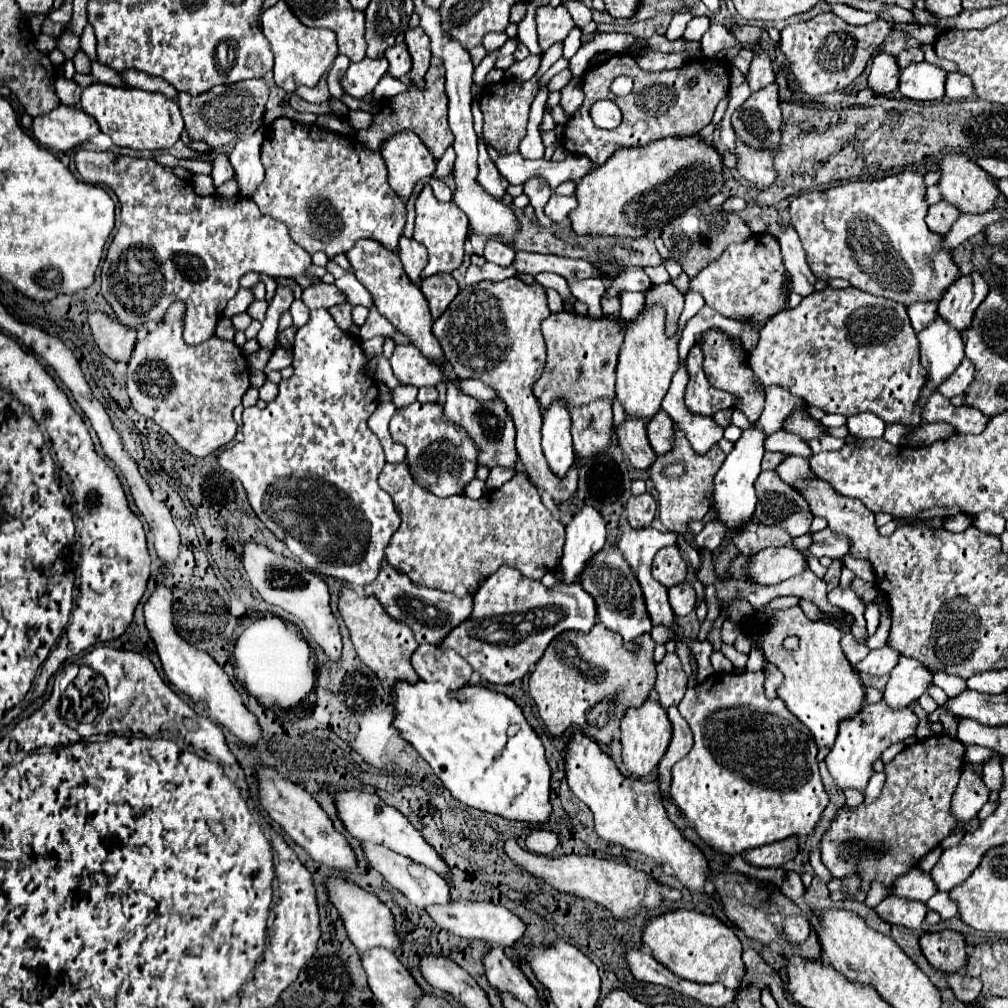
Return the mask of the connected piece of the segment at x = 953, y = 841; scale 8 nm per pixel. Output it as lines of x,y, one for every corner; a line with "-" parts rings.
965,765
951,803
951,813
957,819
957,829
947,839
941,841
943,849
959,845
961,837
965,835
967,823
975,819
975,815
987,801
989,801
989,789
985,787
983,779
977,773
973,773
971,765

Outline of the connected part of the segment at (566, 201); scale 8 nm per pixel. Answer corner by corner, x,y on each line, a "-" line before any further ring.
551,195
551,199
547,201
545,205
545,215
555,221
555,223
561,223
563,219
567,219
567,215
577,207
577,201
575,197
559,197
559,195

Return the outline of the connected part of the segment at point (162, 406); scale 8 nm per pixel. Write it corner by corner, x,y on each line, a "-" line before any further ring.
171,305
163,323
159,323
157,329
151,331
145,339
137,341
127,369
127,393
131,405
141,415
153,419
159,427
163,427
179,447
197,457
205,457
235,437
237,423
233,419
233,409
241,403
243,393
251,387
249,369
241,349
233,341
223,341
213,335
209,341
205,341
205,345
185,345
181,337
183,311
185,309
181,305

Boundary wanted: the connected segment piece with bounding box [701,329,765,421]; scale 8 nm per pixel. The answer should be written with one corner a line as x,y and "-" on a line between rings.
709,329
703,333
703,349
705,349
705,361
703,361
703,369
705,375
709,375
709,383
713,383
717,389
725,389
729,393
737,395
737,409
741,409
749,421
757,421
761,411
763,411
763,385
761,381
757,381
757,377
753,375
751,367
747,365
747,359
743,353
737,353
737,349
731,347
731,339
727,333
719,331
719,329

